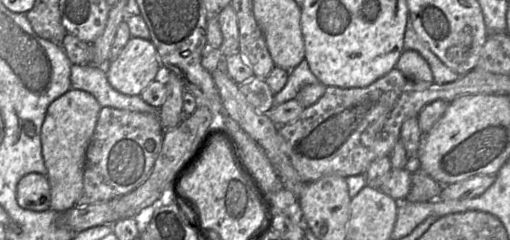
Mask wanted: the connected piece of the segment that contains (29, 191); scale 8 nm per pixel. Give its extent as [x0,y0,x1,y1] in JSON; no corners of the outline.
[16,172,50,211]

